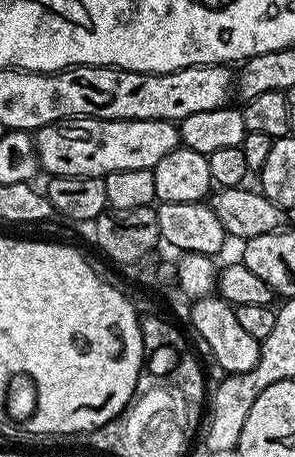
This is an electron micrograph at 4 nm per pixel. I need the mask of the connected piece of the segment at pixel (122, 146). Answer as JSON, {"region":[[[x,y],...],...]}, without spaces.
{"region":[[[64,118],[35,131],[40,168],[48,176],[103,178],[110,172],[142,168],[152,171],[166,152],[181,145],[177,123],[162,120]]]}

